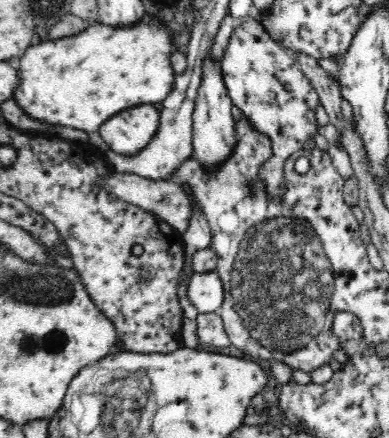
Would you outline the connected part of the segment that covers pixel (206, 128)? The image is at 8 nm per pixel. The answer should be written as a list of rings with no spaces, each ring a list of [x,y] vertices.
[[[210,48],[207,50],[207,56],[203,58],[201,73],[202,80],[198,85],[192,114],[192,156],[207,168],[211,168],[215,164],[221,164],[235,148],[236,133],[234,132],[234,118],[231,115],[233,102],[223,81],[221,62],[210,53]]]

